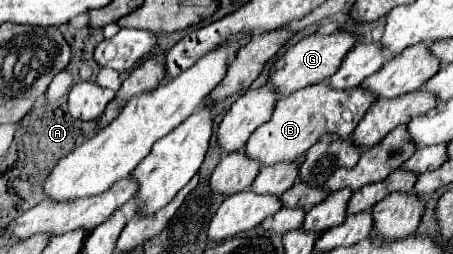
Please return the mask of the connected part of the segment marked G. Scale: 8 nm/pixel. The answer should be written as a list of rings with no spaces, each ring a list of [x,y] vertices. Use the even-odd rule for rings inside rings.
[[[335,31],[329,35],[309,35],[305,39],[301,39],[299,43],[295,43],[293,47],[289,47],[289,51],[275,61],[273,69],[271,69],[271,85],[275,87],[275,91],[279,91],[279,95],[289,95],[293,93],[293,89],[297,91],[299,87],[307,87],[313,83],[319,83],[323,79],[329,79],[329,75],[333,75],[339,67],[341,61],[345,59],[345,55],[349,53],[349,49],[359,41],[359,35],[347,33],[347,31]]]

